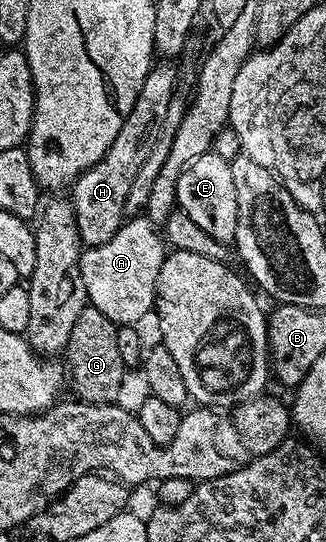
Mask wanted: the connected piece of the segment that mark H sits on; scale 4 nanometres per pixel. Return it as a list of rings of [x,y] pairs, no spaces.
[[[167,60],[152,65],[145,76],[145,84],[141,84],[141,92],[125,124],[121,124],[121,132],[117,132],[113,144],[109,144],[109,148],[97,160],[97,164],[93,164],[73,183],[75,219],[79,229],[79,241],[84,247],[99,246],[105,240],[109,240],[125,221],[123,213],[125,196],[129,196],[133,176],[137,176],[137,168],[145,164],[145,156],[149,156],[155,137],[159,134],[159,128],[169,112],[169,104],[177,94],[175,70],[171,66],[174,65]]]

